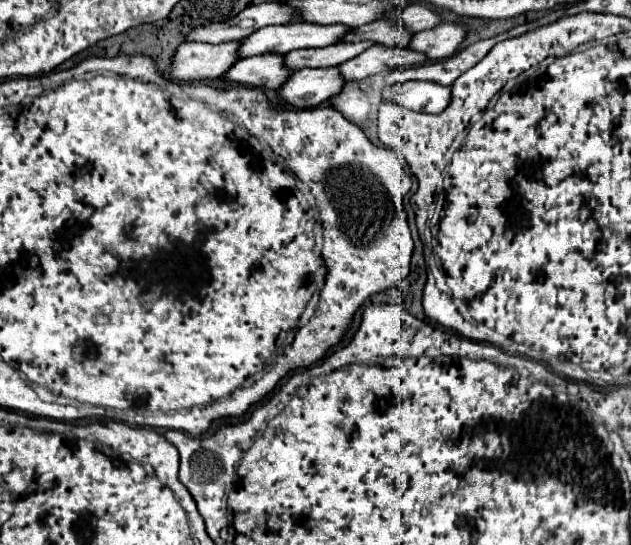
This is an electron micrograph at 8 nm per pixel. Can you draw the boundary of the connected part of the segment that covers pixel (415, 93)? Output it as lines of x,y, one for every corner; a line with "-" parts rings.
408,81
384,89
384,97
398,101
406,109
420,113
442,113
452,101
452,87
432,81

